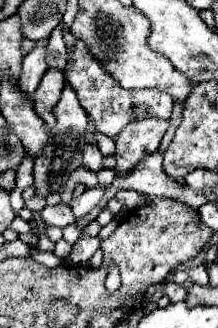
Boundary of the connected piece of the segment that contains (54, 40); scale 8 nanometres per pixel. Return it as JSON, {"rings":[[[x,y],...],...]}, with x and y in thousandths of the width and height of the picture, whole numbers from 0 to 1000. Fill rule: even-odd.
{"rings":[[[261,79],[261,91],[243,91],[243,104],[225,110],[225,134],[216,134],[216,177],[206,177],[225,207],[261,207],[289,213],[298,189],[307,189],[307,146],[280,110],[280,79]]]}

